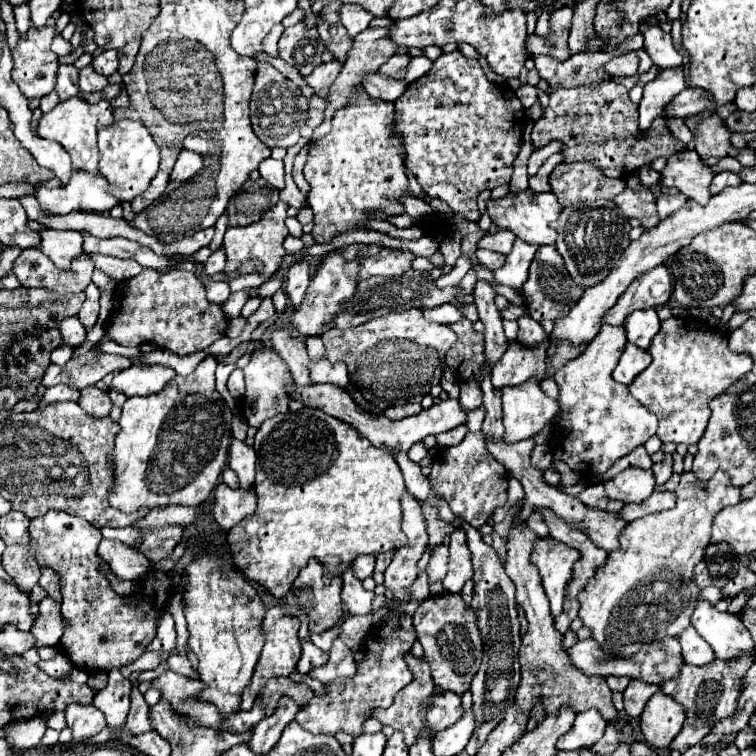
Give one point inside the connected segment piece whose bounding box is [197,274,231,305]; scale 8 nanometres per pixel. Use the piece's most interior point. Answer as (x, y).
(217, 292)

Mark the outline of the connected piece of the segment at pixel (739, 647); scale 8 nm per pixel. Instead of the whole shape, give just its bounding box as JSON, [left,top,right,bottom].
[690,596,754,660]

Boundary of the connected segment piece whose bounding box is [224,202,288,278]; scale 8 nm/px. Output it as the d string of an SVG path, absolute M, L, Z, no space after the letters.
M278 202L266 216L262 216L262 220L250 224L250 226L242 226L242 228L236 226L236 228L226 230L226 234L224 234L224 250L226 250L226 268L224 268L224 272L226 274L236 272L242 266L242 262L248 260L248 256L258 258L264 264L264 278L270 278L278 270L278 266L280 266L280 262L286 254L284 246L282 246L284 238L288 236L288 228L284 224L284 218L288 216L286 210L288 210L288 204L284 206L284 202Z

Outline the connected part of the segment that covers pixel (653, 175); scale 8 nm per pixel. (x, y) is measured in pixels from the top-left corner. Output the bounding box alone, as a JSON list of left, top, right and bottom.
[638,166,660,186]

